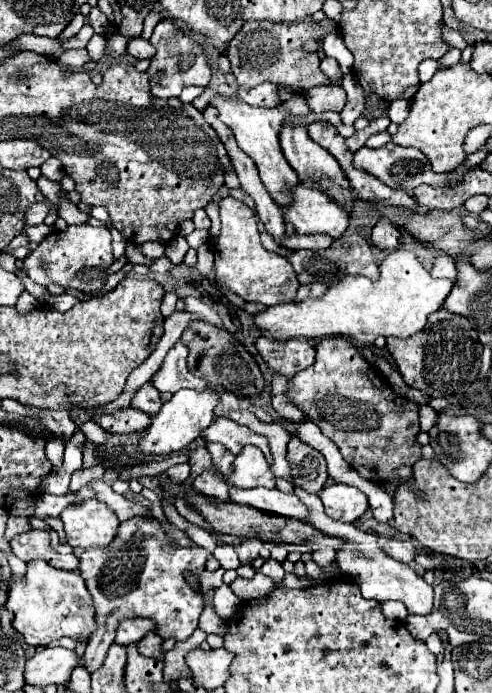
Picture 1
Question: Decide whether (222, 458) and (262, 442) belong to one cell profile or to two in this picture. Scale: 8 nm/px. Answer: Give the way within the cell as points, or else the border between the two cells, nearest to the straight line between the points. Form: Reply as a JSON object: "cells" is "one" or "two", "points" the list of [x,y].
{"cells":"two","points":[[207,442],[219,443],[220,445],[224,445],[224,447],[228,449],[228,451],[231,451],[235,456]]}

